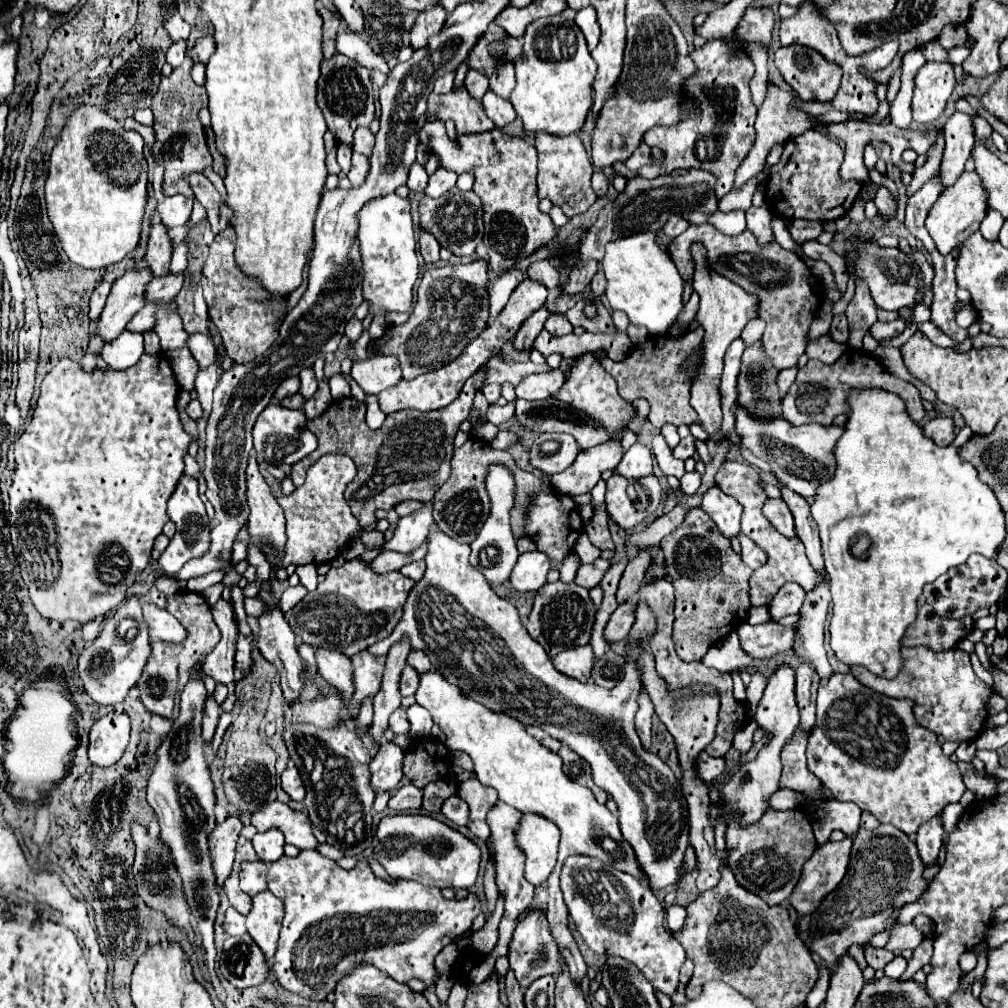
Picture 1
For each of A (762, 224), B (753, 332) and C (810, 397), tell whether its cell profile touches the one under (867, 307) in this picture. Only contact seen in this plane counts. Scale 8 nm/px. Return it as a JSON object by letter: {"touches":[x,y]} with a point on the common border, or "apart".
{"A":"apart","B":"apart","C":{"touches":[855,348]}}

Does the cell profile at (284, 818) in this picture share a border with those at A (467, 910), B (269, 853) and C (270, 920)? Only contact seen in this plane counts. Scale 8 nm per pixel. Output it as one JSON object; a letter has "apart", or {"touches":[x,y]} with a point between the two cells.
{"A":{"touches":[309,848]},"B":{"touches":[279,831]},"C":"apart"}

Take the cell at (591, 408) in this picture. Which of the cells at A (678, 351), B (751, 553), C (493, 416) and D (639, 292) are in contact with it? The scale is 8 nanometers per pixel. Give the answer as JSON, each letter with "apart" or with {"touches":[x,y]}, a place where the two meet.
{"A":{"touches":[607,373]},"B":"apart","C":"apart","D":"apart"}

